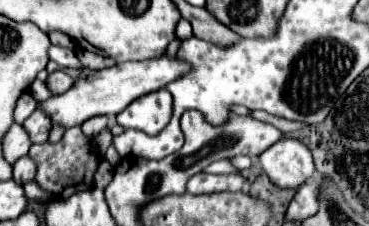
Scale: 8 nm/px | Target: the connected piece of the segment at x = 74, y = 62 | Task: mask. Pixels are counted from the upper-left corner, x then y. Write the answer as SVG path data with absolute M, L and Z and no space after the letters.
M51 45L49 47L49 59L53 59L59 67L71 67L71 69L73 67L81 67L77 55L71 49L67 49L67 47L55 47L55 45Z

